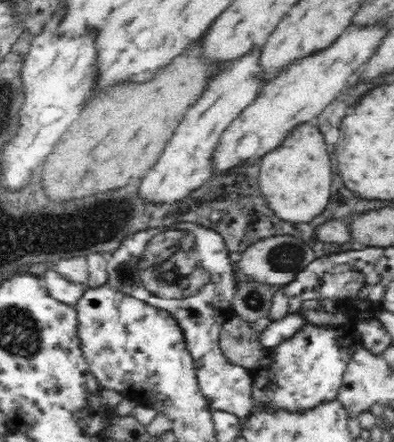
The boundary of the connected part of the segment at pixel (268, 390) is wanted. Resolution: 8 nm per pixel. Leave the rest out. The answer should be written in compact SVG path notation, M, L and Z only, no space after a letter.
M308 325L308 328L298 332L294 338L267 350L264 359L260 360L256 369L253 370L254 382L250 388L252 411L302 413L320 404L337 400L346 366L352 353L361 347L363 347L361 339L352 335L350 329L333 330L332 328Z

